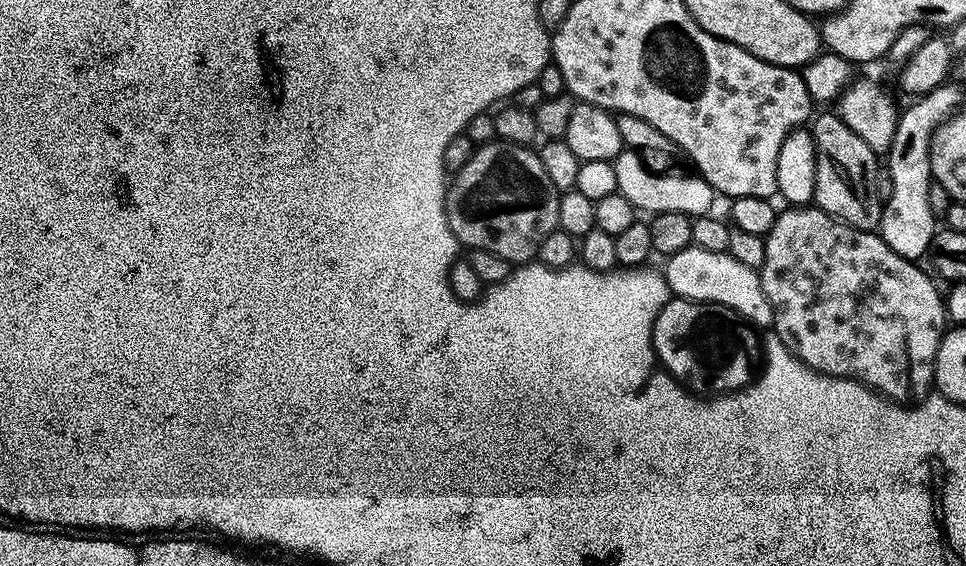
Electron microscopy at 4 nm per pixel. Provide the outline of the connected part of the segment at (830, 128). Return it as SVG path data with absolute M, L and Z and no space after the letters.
M832 110L821 111L824 113L820 117L817 115L810 124L810 131L816 143L815 207L822 209L826 214L830 214L834 219L841 220L843 224L849 224L851 228L866 230L867 232L879 229L882 203L878 198L878 190L876 189L877 153L872 152L870 146L866 146L866 142L862 142L862 138L858 138L858 134L854 134L854 130L850 130L850 126L846 126L846 122L841 116L835 111L828 111Z

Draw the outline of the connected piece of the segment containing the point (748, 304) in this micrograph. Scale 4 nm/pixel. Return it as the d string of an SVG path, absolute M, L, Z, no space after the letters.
M691 247L667 257L665 264L668 265L662 268L662 275L673 297L703 300L706 304L721 304L733 308L753 326L771 325L772 311L762 290L760 273L750 266L742 266L738 258L728 255L727 252L711 252Z

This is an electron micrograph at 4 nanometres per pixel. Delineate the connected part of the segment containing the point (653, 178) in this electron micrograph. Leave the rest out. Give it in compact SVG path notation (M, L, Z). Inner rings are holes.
M623 150L612 160L612 165L614 166L614 178L618 178L616 191L621 192L641 213L677 212L695 218L709 215L713 211L712 203L718 200L717 193L707 184L703 176L699 174L659 176L651 172L640 161L637 152Z

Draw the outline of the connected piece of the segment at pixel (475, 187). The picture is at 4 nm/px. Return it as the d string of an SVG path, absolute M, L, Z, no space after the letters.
M497 138L490 144L479 145L473 152L476 153L461 166L453 180L451 177L446 188L450 230L465 249L490 250L490 254L499 254L514 266L527 264L539 253L542 238L557 231L561 193L550 180L539 151L531 147Z

